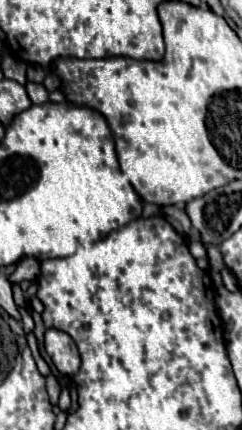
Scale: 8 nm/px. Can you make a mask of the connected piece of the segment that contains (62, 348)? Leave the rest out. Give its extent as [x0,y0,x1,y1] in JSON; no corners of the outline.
[44,328,80,378]

